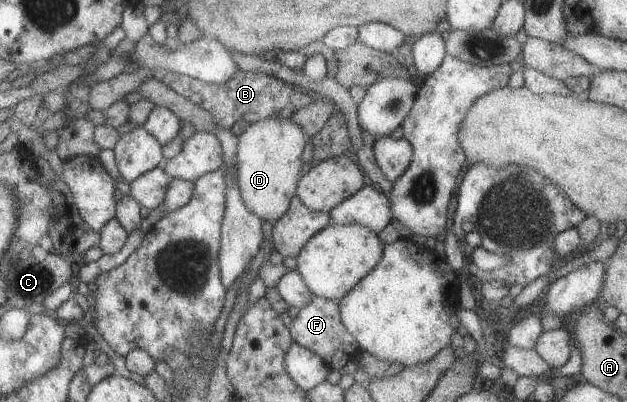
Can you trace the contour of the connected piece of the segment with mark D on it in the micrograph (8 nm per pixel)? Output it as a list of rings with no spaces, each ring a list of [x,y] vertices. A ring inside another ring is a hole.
[[[266,117],[250,122],[237,138],[236,174],[242,202],[253,215],[273,225],[288,209],[290,199],[295,197],[296,183],[301,177],[303,165],[300,156],[308,142],[306,135],[294,121]]]

